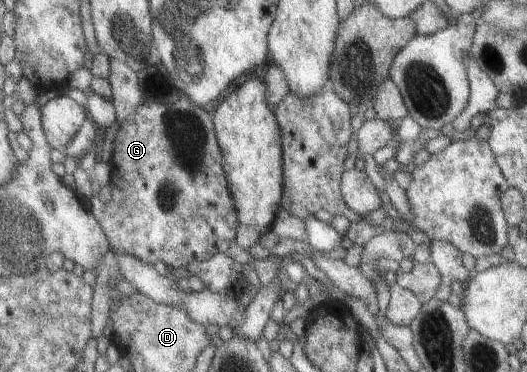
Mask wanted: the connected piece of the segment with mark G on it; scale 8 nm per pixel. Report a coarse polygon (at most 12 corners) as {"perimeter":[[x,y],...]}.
{"perimeter":[[145,99],[113,139],[109,249],[187,268],[239,225],[212,115]]}

